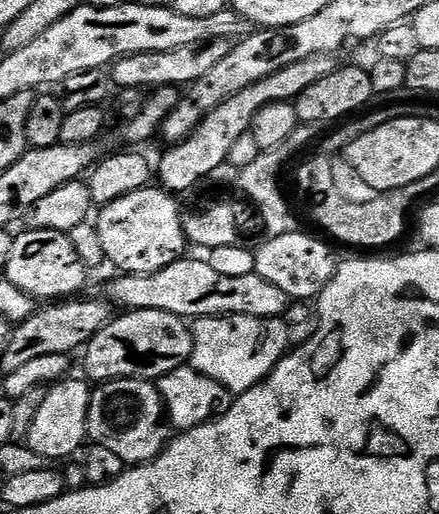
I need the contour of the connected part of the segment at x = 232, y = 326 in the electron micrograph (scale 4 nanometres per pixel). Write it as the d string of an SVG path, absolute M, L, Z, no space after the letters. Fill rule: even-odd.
M199 316L193 321L192 331L194 334L193 365L212 378L216 378L232 394L252 390L252 386L265 380L267 374L282 361L283 356L287 355L290 344L290 335L286 333L286 327L281 318L265 320L251 316Z

